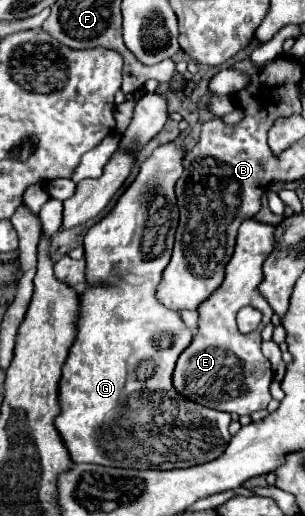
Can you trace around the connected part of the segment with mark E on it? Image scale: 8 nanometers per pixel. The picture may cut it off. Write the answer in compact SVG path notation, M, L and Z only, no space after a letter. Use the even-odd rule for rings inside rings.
M254 218L240 224L234 256L226 266L226 278L222 286L198 308L198 334L194 336L192 344L180 354L174 370L176 390L198 404L242 416L264 410L272 400L268 390L272 382L272 368L260 352L260 332L270 322L274 312L268 306L266 298L260 294L258 286L262 282L262 264L274 250L274 230L276 226L258 222ZM242 306L254 306L264 314L262 324L250 334L242 334L236 326L236 312Z

